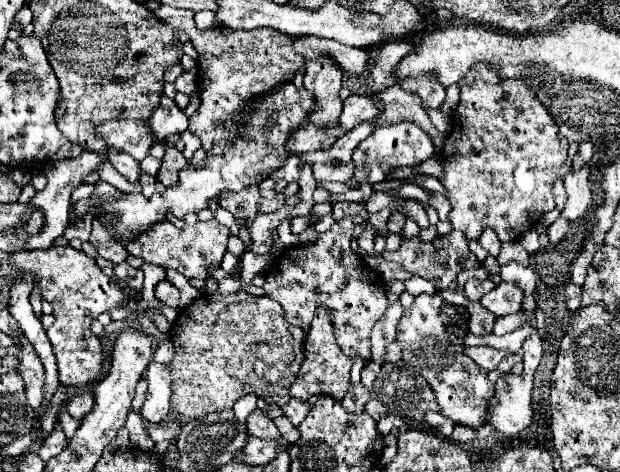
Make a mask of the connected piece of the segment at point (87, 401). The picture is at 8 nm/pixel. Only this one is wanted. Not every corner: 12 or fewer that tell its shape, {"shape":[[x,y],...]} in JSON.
{"shape":[[76,393],[66,405],[68,413],[82,419],[92,411],[94,397]]}

